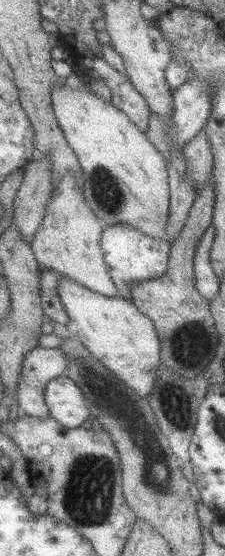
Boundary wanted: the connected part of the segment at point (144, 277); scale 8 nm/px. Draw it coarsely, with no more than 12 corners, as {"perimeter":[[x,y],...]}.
{"perimeter":[[130,224],[104,226],[106,266],[120,295],[166,275],[171,244]]}

